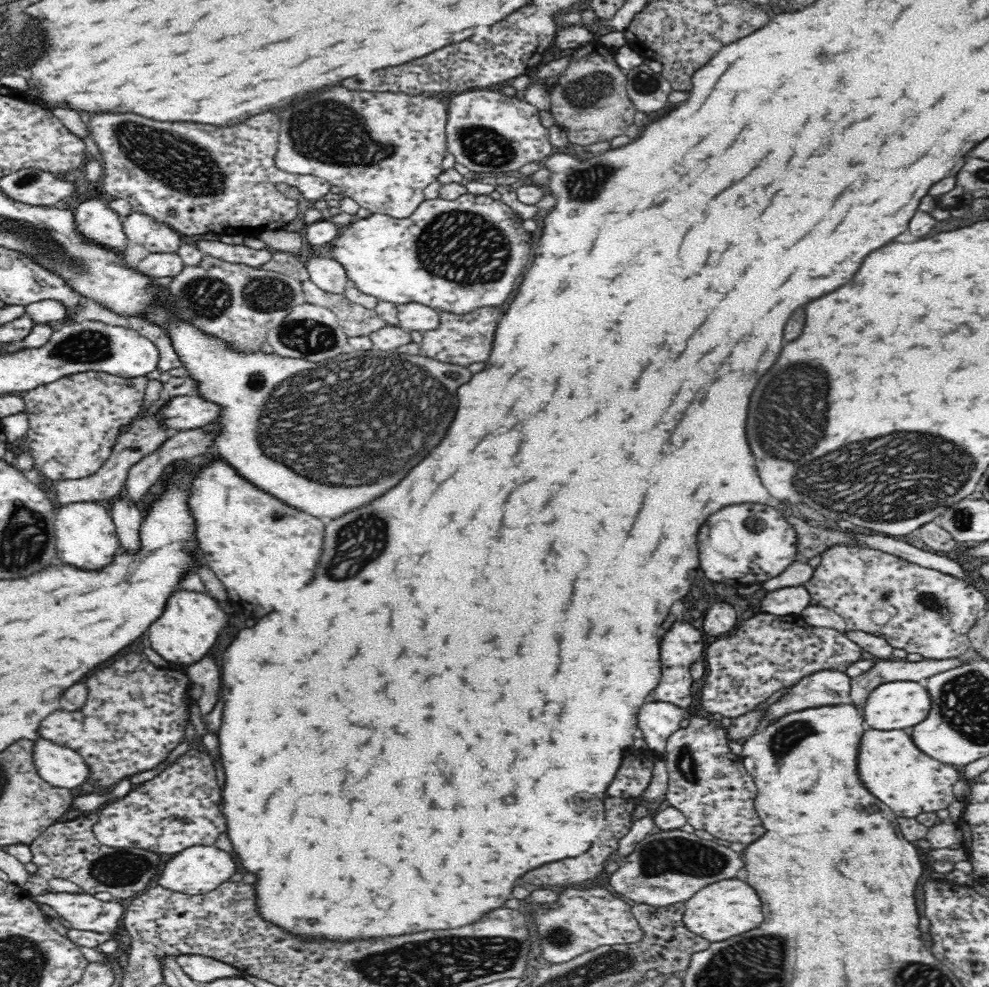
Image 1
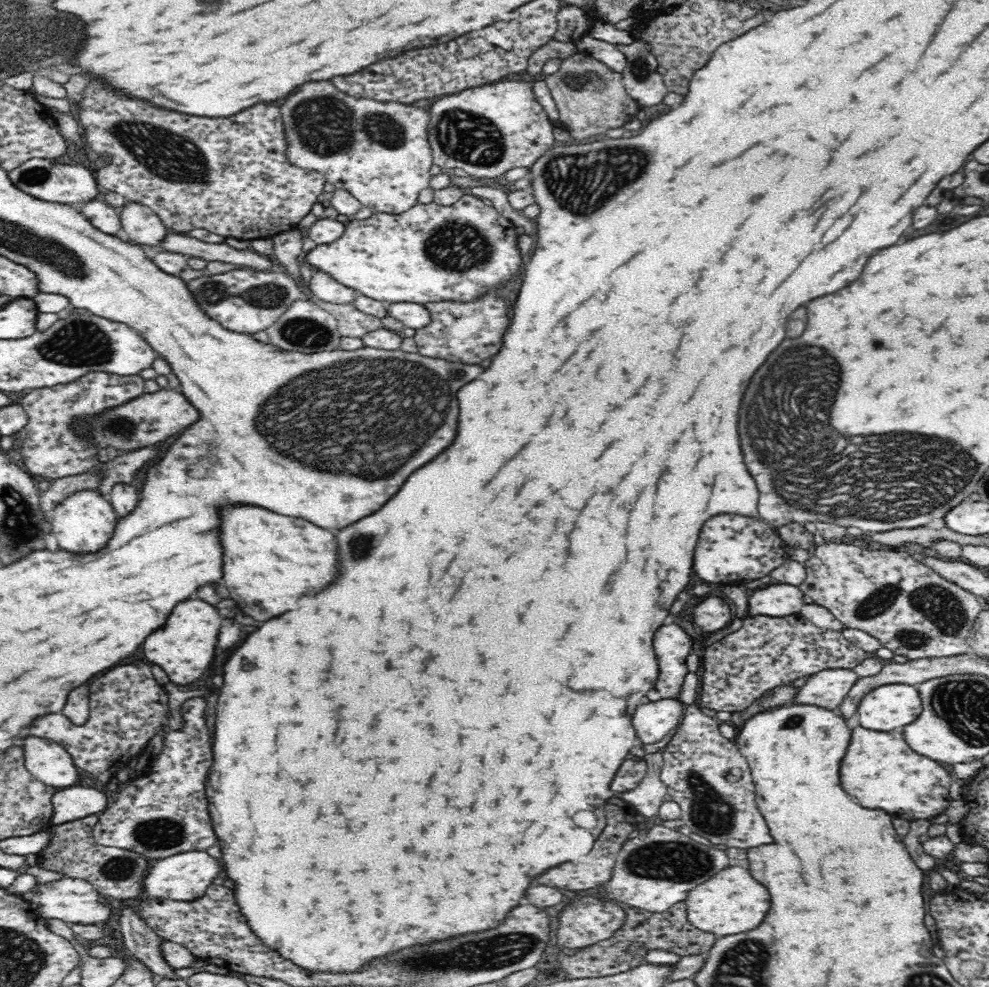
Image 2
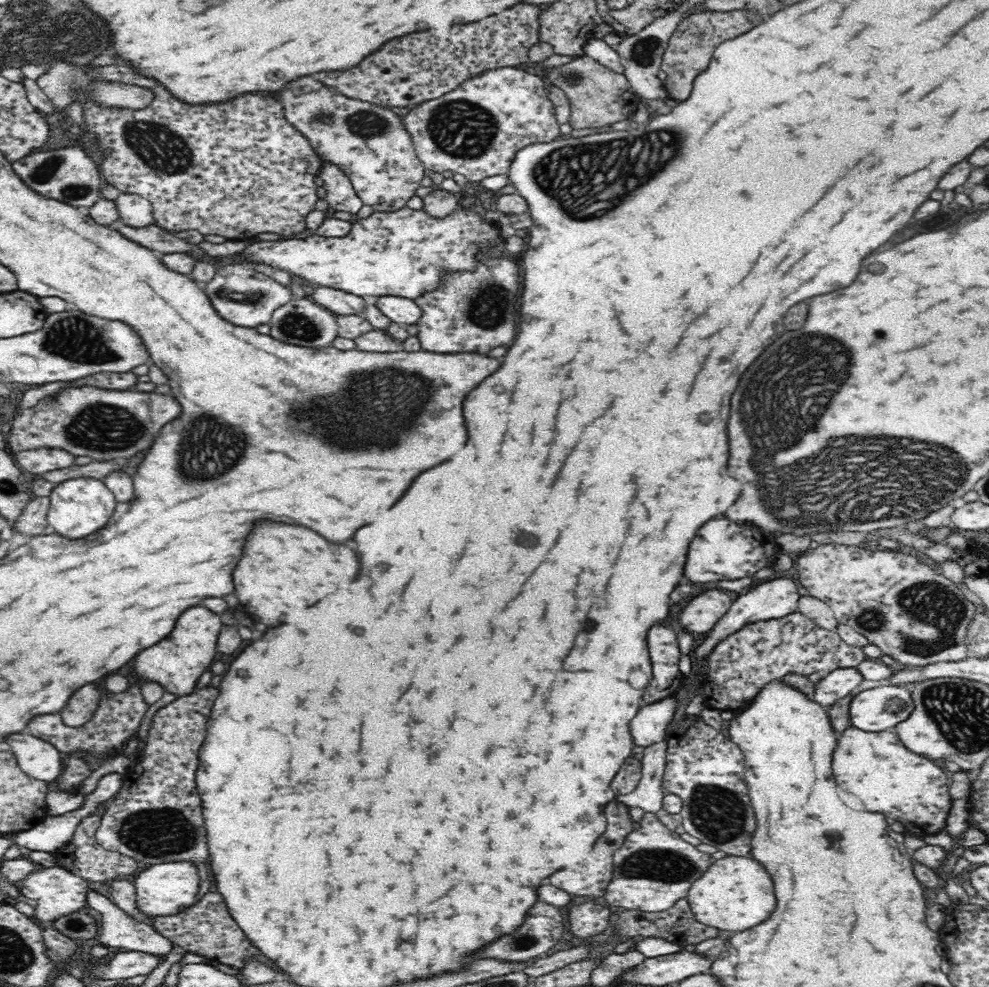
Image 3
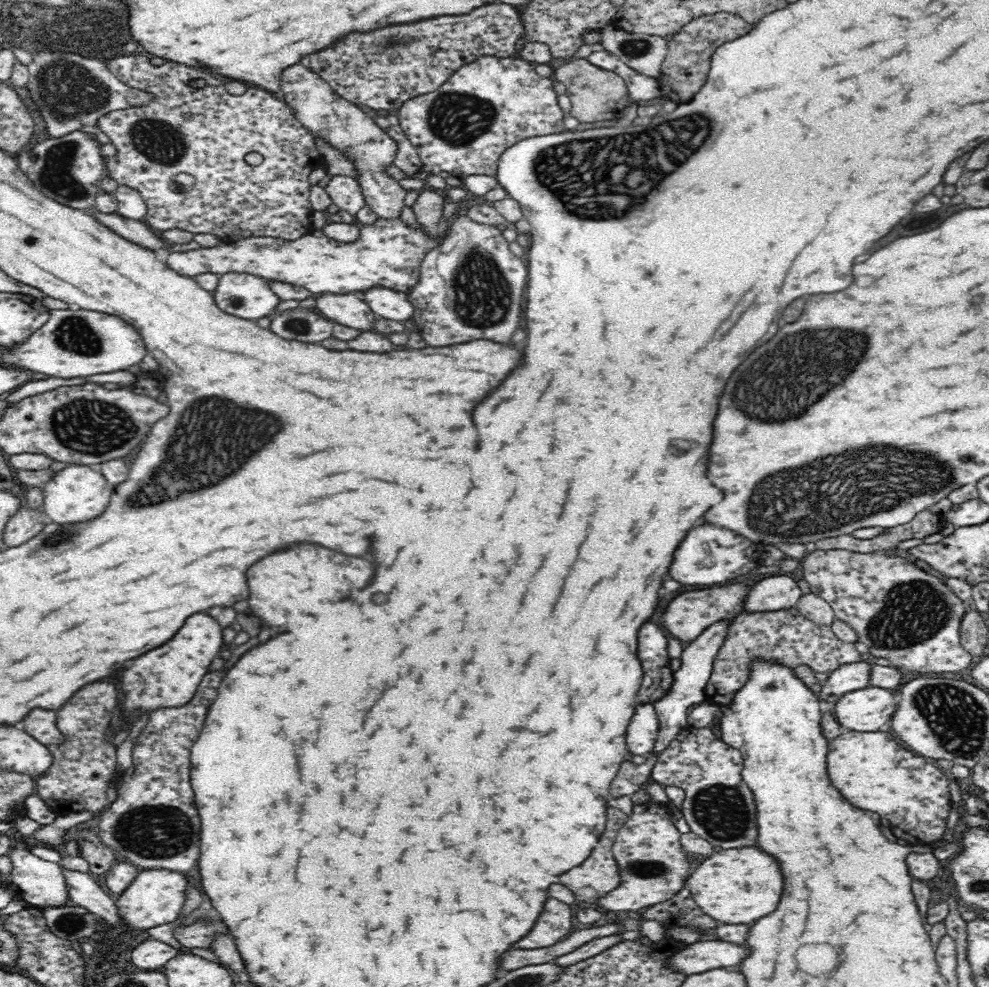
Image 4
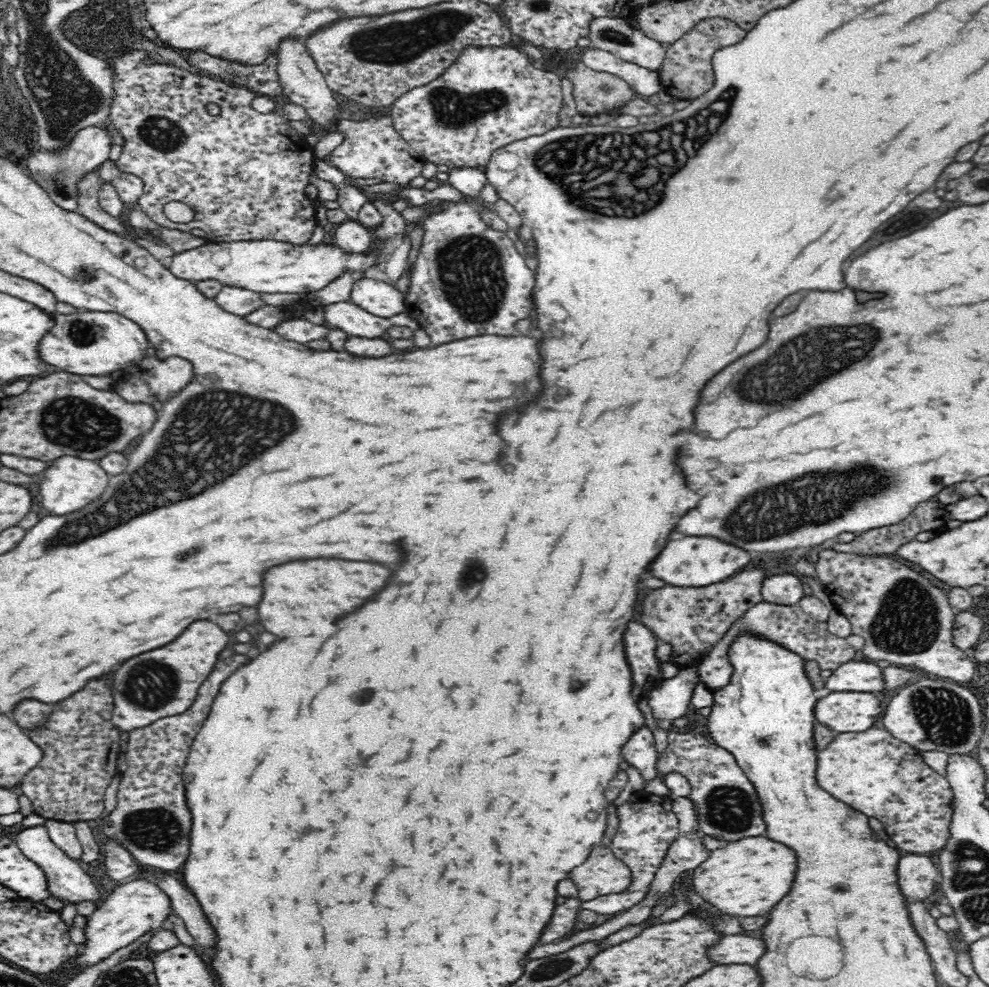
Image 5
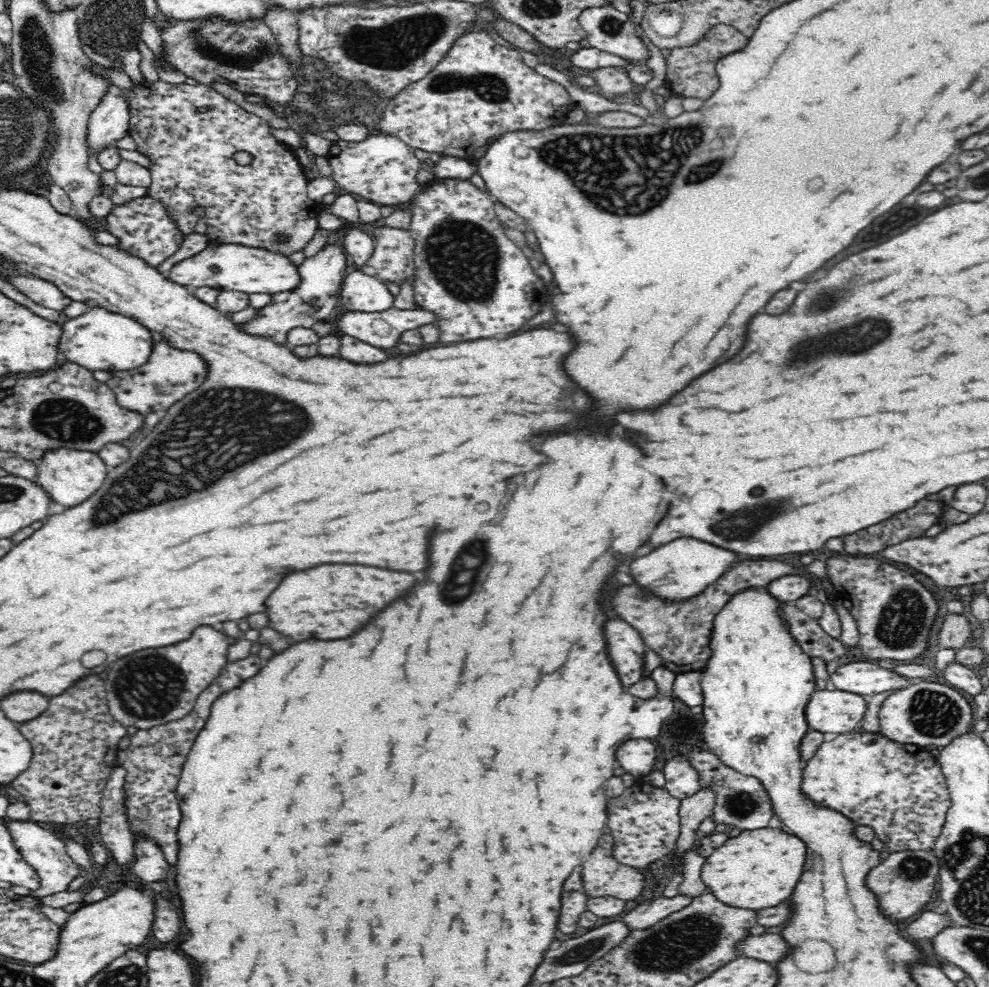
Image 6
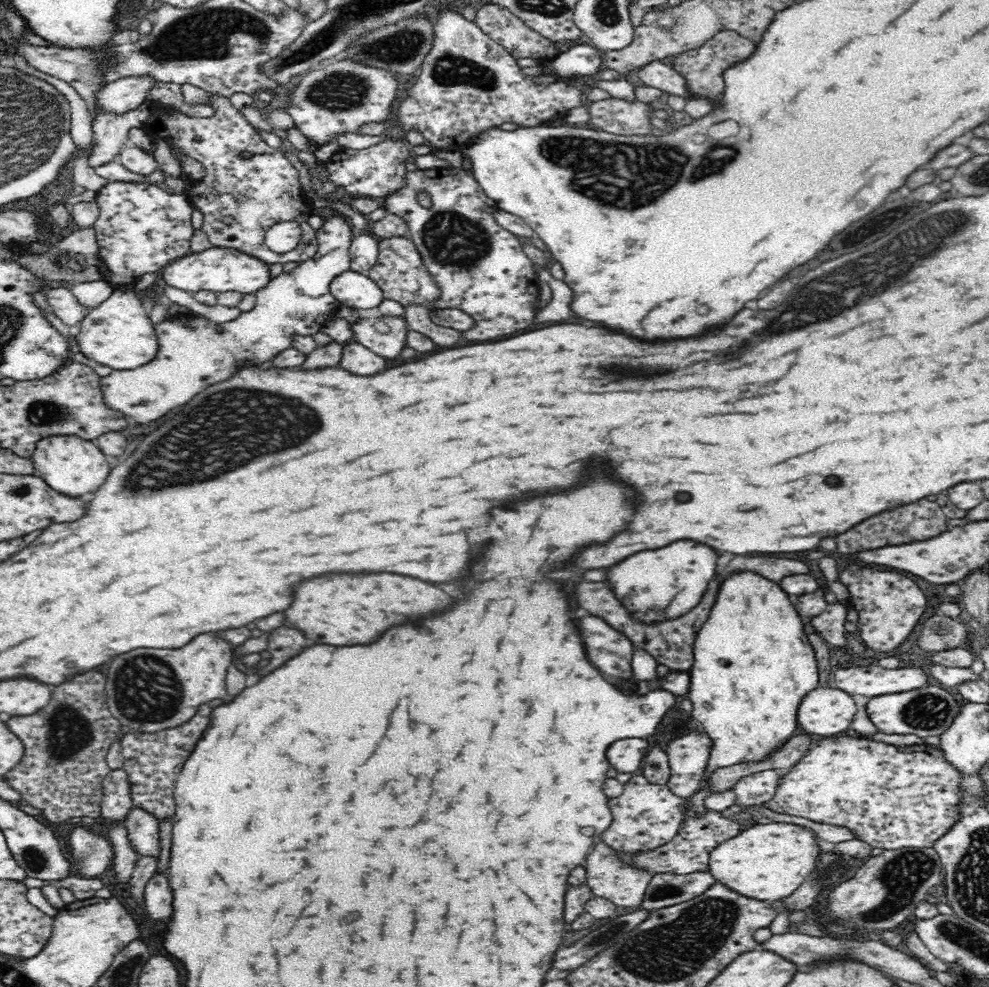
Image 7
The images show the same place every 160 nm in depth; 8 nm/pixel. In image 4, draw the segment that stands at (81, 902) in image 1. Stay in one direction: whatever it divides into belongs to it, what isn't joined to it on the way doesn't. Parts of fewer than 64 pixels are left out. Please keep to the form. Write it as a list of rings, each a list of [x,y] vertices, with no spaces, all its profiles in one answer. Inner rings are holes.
[[[10,847],[5,855],[11,862],[11,871],[5,876],[6,886],[15,897],[22,898],[26,904],[34,907],[58,907],[68,902],[66,883],[58,863],[42,860],[26,848]]]

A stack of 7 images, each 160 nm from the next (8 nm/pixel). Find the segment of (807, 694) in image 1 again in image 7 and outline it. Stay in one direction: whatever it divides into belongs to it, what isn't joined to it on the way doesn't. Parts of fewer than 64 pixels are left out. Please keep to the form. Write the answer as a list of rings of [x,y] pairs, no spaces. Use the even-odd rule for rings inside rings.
[[[879,665],[839,668],[832,681],[838,689],[860,696],[882,696],[927,687],[928,675],[921,668],[896,667],[892,670]]]

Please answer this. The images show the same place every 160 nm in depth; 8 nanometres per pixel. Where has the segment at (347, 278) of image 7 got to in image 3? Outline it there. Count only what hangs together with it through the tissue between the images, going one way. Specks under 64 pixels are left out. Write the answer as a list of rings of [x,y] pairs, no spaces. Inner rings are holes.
[[[390,294],[390,296],[378,296],[372,301],[392,323],[400,322],[403,326],[417,324],[418,318],[422,316],[422,309],[410,298]]]

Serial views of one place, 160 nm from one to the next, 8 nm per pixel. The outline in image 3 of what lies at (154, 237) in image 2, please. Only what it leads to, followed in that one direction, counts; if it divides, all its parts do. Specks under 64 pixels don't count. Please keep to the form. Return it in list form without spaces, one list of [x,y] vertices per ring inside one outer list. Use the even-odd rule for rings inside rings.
[[[121,192],[115,205],[122,222],[128,226],[146,226],[153,224],[153,208],[151,202],[139,194]]]

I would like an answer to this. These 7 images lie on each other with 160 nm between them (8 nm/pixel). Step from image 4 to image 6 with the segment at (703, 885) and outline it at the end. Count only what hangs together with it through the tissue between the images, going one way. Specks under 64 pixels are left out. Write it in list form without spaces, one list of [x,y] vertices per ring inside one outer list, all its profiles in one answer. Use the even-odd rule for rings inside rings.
[[[780,828],[746,830],[736,837],[729,837],[718,850],[714,850],[712,856],[708,856],[705,860],[706,864],[702,867],[702,880],[709,888],[708,891],[713,892],[720,902],[736,908],[760,910],[766,906],[776,906],[792,896],[806,864],[806,844],[796,836],[782,832]]]

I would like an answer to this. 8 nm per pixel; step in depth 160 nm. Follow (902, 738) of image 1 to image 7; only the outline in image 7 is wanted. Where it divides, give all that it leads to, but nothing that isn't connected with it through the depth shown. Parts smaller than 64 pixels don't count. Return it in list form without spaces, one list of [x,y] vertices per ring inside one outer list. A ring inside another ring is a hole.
[[[838,736],[838,738],[828,738],[828,740],[822,740],[820,744],[811,745],[808,749],[808,752],[792,766],[792,770],[788,770],[785,775],[779,780],[779,784],[776,788],[776,792],[774,792],[774,796],[770,798],[770,800],[766,800],[764,804],[760,804],[759,806],[764,807],[764,810],[773,810],[774,812],[778,812],[778,814],[789,814],[790,816],[800,816],[800,818],[808,818],[808,820],[814,820],[814,822],[819,822],[822,824],[832,824],[834,826],[845,826],[851,832],[854,833],[854,838],[861,840],[862,842],[868,843],[871,847],[874,848],[882,848],[883,850],[896,850],[898,848],[903,848],[904,846],[912,846],[915,848],[930,848],[934,846],[934,843],[939,839],[942,838],[958,821],[961,820],[961,812],[959,812],[959,808],[963,805],[961,802],[963,801],[963,788],[961,788],[961,772],[959,772],[959,768],[955,768],[953,764],[950,764],[945,759],[945,754],[940,747],[935,747],[934,745],[910,745],[905,747],[894,746],[889,744],[882,744],[882,742],[872,742],[872,740],[864,740],[864,738],[848,738],[848,736]]]

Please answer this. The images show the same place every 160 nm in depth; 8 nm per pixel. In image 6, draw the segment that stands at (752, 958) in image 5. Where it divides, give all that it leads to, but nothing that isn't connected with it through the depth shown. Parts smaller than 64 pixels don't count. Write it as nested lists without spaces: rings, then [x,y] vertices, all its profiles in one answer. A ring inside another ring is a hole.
[[[764,933],[762,935],[748,935],[740,943],[742,957],[758,958],[766,962],[780,962],[788,954],[788,944],[780,934]]]

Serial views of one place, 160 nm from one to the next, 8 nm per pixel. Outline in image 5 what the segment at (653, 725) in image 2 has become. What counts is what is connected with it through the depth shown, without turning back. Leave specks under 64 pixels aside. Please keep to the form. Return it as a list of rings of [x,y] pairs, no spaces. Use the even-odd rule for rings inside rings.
[[[644,725],[642,730],[634,733],[622,748],[622,758],[629,766],[636,768],[645,781],[658,776],[657,762],[659,752],[656,751],[654,736]]]

